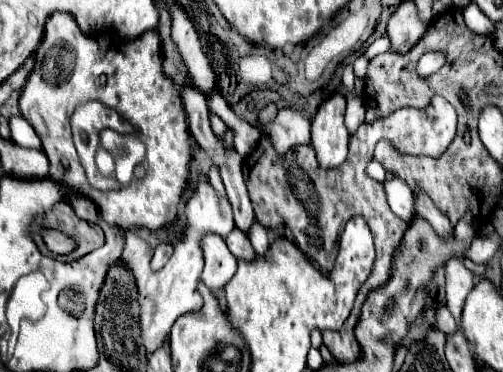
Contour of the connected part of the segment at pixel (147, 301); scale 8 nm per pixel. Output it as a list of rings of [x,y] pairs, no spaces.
[[[199,175],[199,183],[197,189],[193,191],[191,199],[185,205],[185,227],[183,227],[183,235],[179,239],[179,243],[175,245],[175,253],[169,259],[169,263],[161,269],[161,271],[151,271],[148,267],[150,262],[150,246],[133,235],[133,231],[125,229],[125,249],[123,249],[123,261],[129,265],[129,269],[133,271],[135,279],[137,279],[137,287],[139,287],[139,305],[141,305],[141,329],[143,329],[143,343],[147,347],[147,353],[155,351],[163,339],[169,335],[175,319],[187,311],[197,311],[203,303],[201,303],[201,295],[197,293],[197,283],[199,283],[199,275],[203,271],[203,249],[201,249],[201,241],[205,235],[215,233],[221,237],[227,237],[235,223],[233,223],[233,213],[231,213],[231,205],[225,197],[219,197],[217,191],[213,189],[211,181],[207,175]]]

